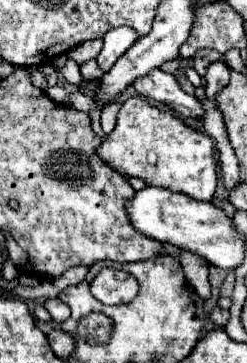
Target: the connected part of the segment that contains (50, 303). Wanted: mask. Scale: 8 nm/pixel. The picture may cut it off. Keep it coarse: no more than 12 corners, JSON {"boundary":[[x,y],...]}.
{"boundary":[[47,299],[43,307],[53,321],[69,319],[69,307],[61,299]]}

